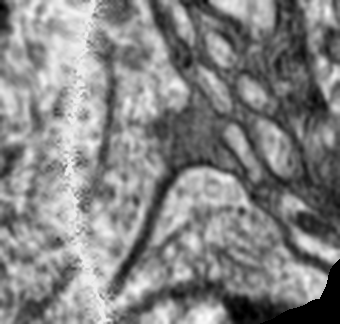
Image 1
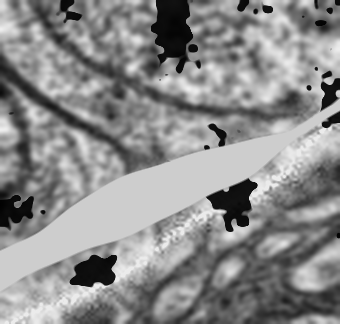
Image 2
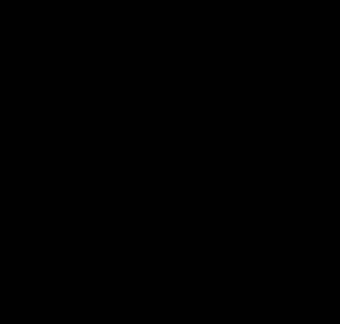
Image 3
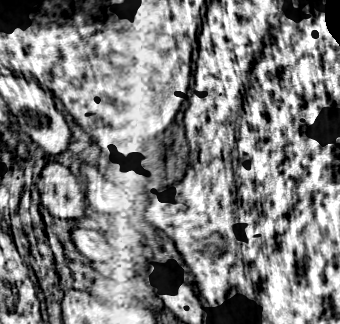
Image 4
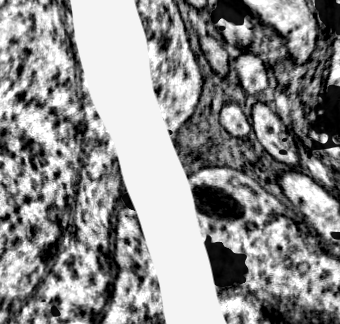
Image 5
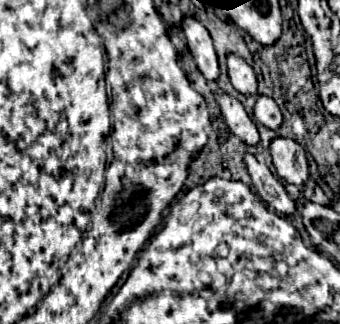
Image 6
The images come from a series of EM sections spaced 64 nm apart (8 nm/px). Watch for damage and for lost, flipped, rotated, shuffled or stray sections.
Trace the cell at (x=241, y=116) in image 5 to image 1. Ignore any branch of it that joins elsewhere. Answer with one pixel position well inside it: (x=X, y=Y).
(x=236, y=137)

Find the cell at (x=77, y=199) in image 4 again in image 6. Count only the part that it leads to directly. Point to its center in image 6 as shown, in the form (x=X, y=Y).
(x=290, y=161)

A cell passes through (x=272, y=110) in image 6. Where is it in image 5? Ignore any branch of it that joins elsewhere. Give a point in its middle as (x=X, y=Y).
(x=253, y=76)

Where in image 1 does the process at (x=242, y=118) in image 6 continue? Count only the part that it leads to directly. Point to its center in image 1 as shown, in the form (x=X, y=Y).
(x=218, y=94)

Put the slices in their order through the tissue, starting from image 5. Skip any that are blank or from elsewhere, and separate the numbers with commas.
5, 4, 1, 2, 6

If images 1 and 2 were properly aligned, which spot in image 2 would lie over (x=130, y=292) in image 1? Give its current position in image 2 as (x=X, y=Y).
(x=30, y=109)

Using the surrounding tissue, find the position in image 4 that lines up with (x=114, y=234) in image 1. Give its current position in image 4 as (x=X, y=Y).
(x=216, y=59)

